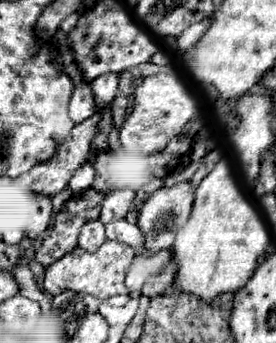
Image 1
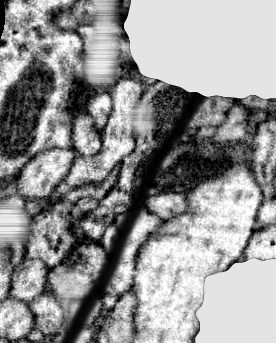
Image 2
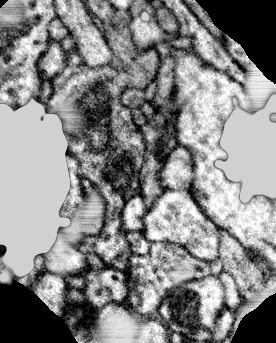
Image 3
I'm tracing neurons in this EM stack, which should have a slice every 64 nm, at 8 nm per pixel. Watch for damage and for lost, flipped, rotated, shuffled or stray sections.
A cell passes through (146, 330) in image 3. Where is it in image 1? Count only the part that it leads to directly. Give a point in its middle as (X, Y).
(22, 315)

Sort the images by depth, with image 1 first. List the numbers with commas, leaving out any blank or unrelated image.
1, 3, 2

